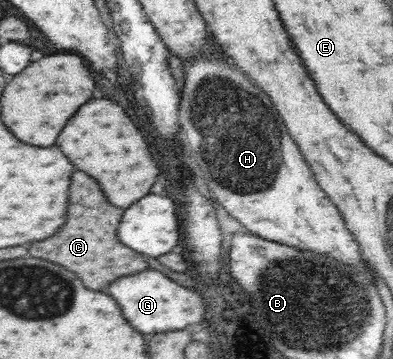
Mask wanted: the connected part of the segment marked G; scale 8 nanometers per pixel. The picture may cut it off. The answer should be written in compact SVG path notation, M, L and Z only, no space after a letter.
M147 270L129 278L119 278L117 282L113 282L113 286L109 286L109 294L121 304L121 310L129 324L143 334L185 330L192 324L199 324L205 318L206 306L201 288L185 288L157 270Z

